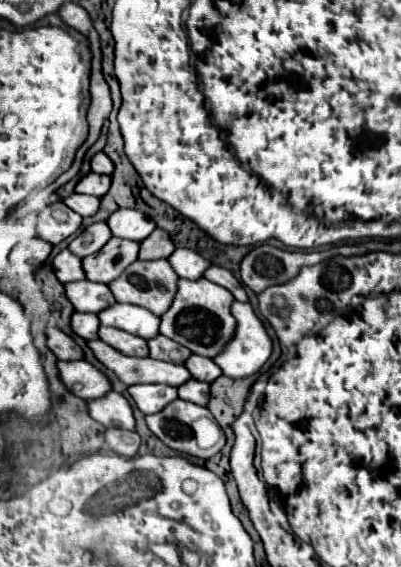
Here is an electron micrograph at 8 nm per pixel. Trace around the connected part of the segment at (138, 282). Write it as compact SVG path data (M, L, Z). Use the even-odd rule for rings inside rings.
M158 259L158 261L134 261L134 265L130 265L130 269L126 269L126 273L122 273L122 277L118 277L112 285L108 285L116 297L118 303L132 303L132 305L140 305L150 309L154 315L162 315L166 313L166 309L170 309L174 295L178 291L178 275L172 269L172 265L166 259Z

